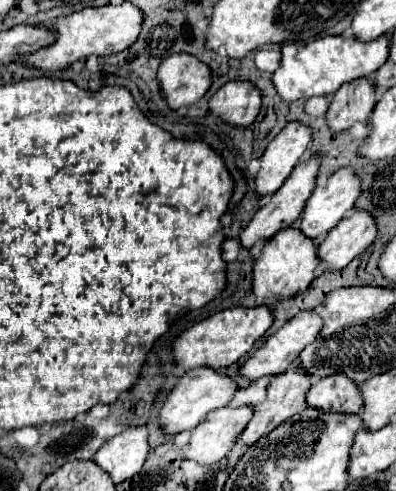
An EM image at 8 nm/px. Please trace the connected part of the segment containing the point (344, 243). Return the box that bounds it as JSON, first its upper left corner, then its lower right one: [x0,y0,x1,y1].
[318,210,376,270]

